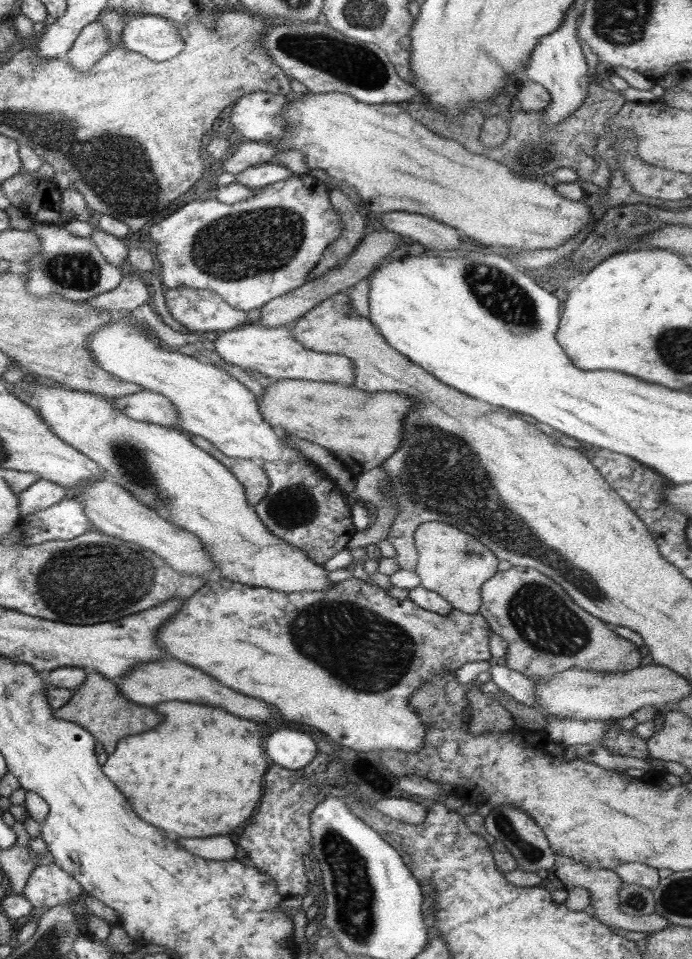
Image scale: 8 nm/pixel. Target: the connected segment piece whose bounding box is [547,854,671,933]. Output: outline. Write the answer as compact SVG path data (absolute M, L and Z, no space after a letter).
M556 854L554 864L547 869L547 877L548 880L554 884L554 888L556 889L566 889L567 891L571 891L574 888L586 888L586 890L589 890L590 913L596 917L600 923L608 927L619 927L620 930L630 932L654 933L656 931L664 930L664 928L671 925L656 911L643 919L622 912L619 909L619 890L623 885L623 881L614 870L588 868L584 862L576 862L569 856Z

